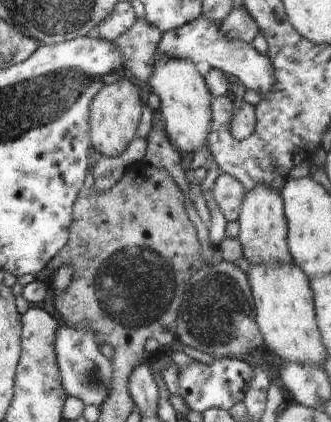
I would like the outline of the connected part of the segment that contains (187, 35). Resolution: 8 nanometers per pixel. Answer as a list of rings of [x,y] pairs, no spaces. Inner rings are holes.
[[[201,16],[193,22],[189,22],[189,24],[184,24],[162,34],[161,40],[157,44],[157,52],[155,52],[156,62],[167,60],[167,58],[189,60],[193,64],[205,62],[211,68],[221,70],[229,78],[235,76],[235,78],[238,78],[237,81],[241,82],[245,88],[255,90],[262,97],[269,96],[269,92],[273,92],[275,78],[273,78],[273,64],[271,64],[268,55],[261,55],[247,42],[225,38],[225,34],[221,32],[219,26],[220,24],[215,24]]]

